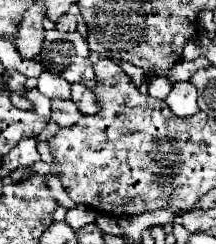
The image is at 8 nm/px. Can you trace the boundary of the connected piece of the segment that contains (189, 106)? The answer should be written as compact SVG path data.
M175 82L169 96L165 98L167 106L175 116L193 116L199 112L197 90L191 82Z

